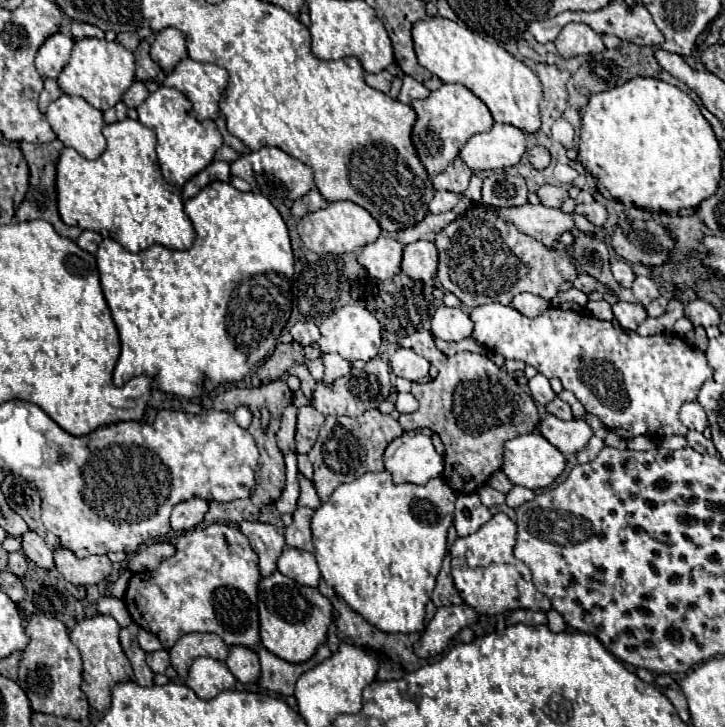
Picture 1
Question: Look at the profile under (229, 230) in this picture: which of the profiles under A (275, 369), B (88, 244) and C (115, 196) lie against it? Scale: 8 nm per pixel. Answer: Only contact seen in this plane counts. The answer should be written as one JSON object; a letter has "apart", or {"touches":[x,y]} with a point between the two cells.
{"A":{"touches":[267,357]},"B":{"touches":[98,245]},"C":{"touches":[158,243]}}

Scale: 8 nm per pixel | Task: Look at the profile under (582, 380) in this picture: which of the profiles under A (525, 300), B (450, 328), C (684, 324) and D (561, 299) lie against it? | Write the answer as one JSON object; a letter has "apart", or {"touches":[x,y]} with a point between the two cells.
{"A":{"touches":[526,315]},"B":{"touches":[472,323]},"C":{"touches":[677,335]},"D":{"touches":[566,308]}}

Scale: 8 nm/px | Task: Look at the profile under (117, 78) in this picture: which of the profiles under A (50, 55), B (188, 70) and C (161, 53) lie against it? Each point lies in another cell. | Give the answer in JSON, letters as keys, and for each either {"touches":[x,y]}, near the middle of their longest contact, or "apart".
{"A":{"touches":[68,60]},"B":"apart","C":"apart"}

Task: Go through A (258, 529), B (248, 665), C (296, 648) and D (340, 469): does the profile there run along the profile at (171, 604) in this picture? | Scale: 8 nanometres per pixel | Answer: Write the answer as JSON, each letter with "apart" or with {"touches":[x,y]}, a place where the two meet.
{"A":{"touches":[252,549]},"B":{"touches":[244,647]},"C":{"touches":[258,612]},"D":"apart"}

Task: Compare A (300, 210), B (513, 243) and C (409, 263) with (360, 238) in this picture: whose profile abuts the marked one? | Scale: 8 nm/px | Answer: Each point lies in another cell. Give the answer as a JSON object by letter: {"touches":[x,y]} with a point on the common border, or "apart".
{"A":{"touches":[314,211]},"B":"apart","C":"apart"}

